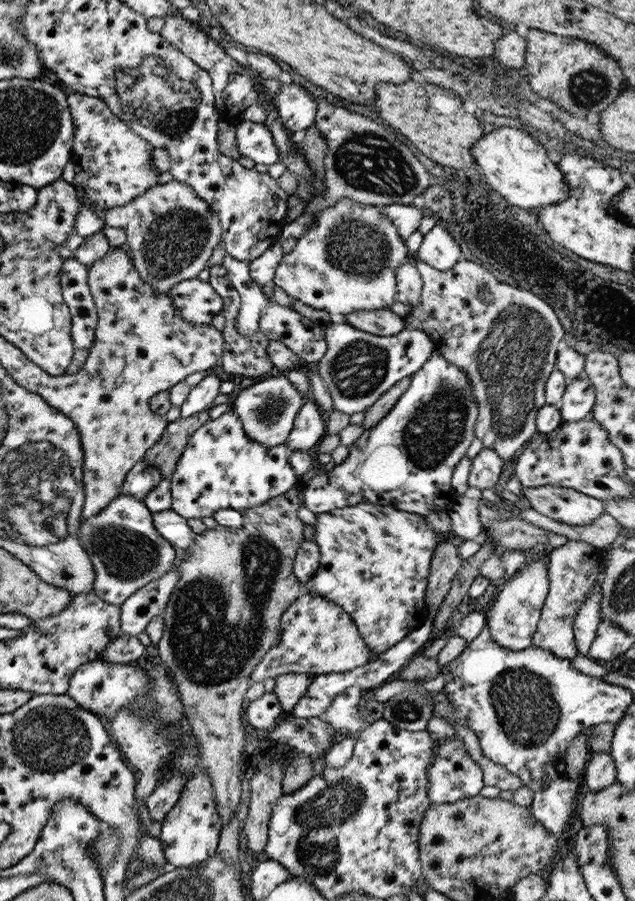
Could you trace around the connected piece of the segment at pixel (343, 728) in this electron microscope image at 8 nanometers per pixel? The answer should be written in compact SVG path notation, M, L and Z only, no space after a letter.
M349 686L343 692L335 696L328 705L327 710L322 712L319 717L326 722L328 727L331 727L335 734L339 736L354 736L363 730L363 714L365 710L359 712L357 703L359 702L360 690L357 686Z

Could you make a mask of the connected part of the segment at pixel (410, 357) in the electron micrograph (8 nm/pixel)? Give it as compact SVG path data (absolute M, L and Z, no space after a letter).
M340 320L324 326L324 339L326 351L316 362L317 375L330 394L332 410L349 415L363 413L398 380L419 370L431 351L435 350L431 339L417 329L404 328L392 335L377 336Z

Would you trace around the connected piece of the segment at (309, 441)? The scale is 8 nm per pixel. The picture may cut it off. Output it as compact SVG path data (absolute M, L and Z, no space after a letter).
M306 397L295 415L284 445L289 451L314 451L319 440L325 435L323 418L324 416L314 400Z

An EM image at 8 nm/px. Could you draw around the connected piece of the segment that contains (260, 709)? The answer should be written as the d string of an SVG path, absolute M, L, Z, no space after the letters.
M271 692L245 703L241 714L253 728L268 730L276 724L283 713L275 694Z

